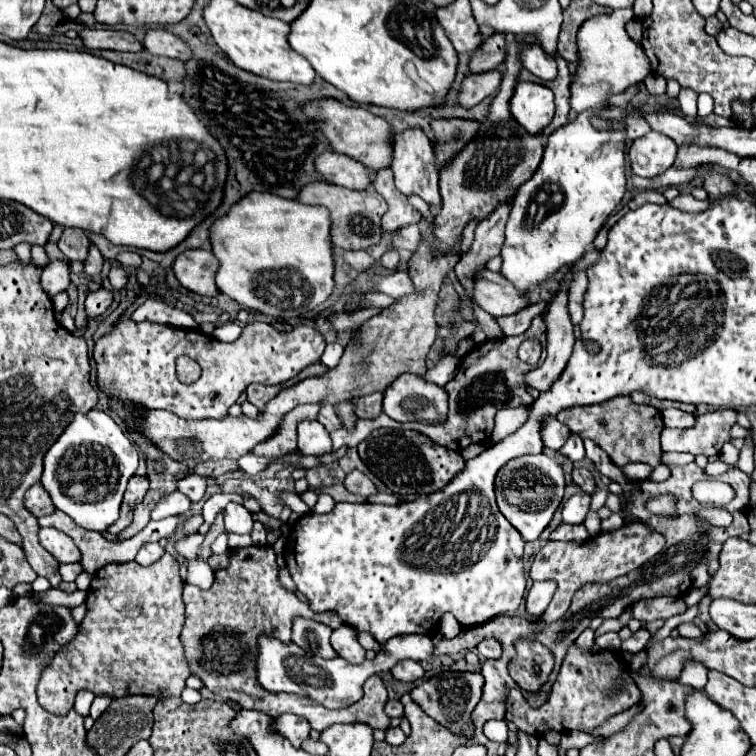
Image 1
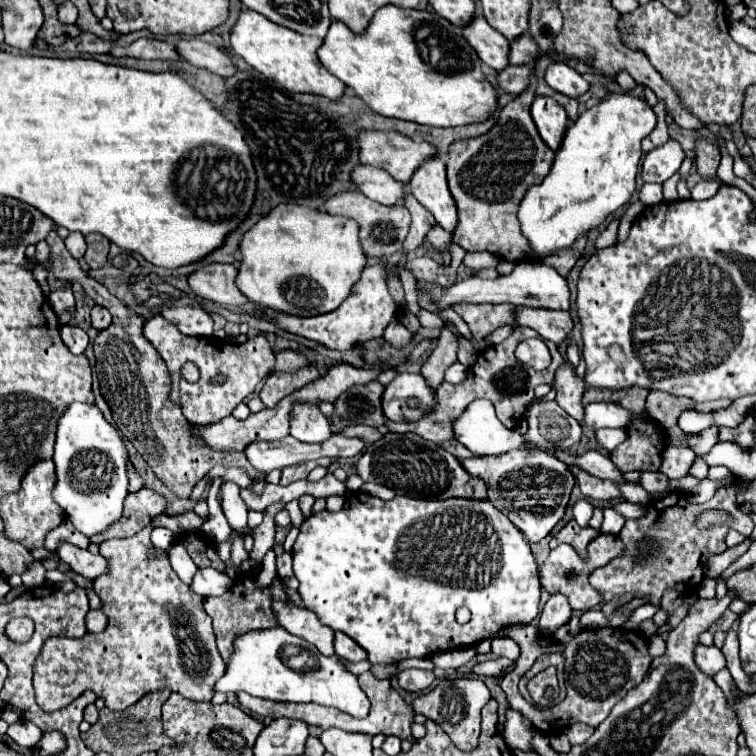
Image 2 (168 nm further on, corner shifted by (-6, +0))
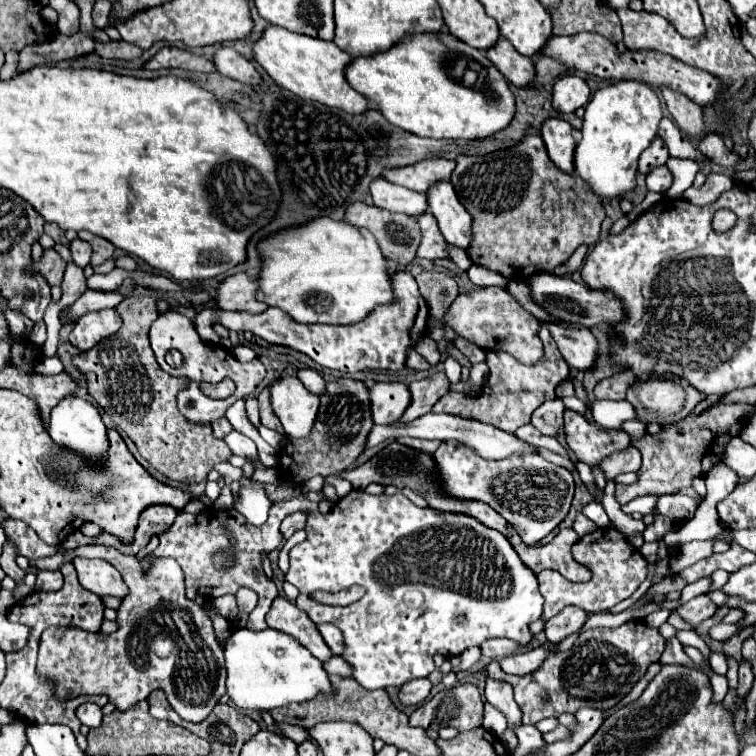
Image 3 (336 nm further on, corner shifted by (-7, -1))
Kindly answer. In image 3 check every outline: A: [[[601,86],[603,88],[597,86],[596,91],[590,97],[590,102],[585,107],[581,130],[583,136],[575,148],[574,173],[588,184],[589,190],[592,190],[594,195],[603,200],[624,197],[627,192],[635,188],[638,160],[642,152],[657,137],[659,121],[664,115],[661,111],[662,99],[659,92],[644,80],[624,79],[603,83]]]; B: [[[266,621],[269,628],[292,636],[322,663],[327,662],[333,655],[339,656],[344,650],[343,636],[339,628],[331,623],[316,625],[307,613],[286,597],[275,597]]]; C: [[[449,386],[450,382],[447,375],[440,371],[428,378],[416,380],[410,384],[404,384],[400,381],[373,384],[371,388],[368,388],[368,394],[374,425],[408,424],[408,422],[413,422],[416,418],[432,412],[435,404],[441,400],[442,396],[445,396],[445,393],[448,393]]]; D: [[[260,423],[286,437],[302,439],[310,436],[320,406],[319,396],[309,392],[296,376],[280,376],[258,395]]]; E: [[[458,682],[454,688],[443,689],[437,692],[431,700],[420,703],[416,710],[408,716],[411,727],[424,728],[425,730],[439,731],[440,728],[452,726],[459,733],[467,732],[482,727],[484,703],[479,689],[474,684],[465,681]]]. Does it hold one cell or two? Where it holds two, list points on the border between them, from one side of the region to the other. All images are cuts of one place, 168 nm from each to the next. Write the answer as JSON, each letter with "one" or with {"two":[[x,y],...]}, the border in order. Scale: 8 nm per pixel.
{"A":"one","B":{"two":[[317,625],[316,629],[322,640],[334,654]]},"C":{"two":[[408,384],[410,401],[398,422]]},"D":{"two":[[268,386],[270,408],[279,420],[284,432]]},"E":"one"}

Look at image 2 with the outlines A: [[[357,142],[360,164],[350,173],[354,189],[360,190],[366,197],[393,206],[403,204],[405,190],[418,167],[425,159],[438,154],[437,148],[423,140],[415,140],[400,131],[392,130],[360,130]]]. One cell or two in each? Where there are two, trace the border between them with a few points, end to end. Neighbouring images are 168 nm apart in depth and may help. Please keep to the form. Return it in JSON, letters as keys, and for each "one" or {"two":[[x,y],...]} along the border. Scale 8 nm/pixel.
{"A":{"two":[[360,163],[384,169],[396,180],[400,180],[407,185]]}}

